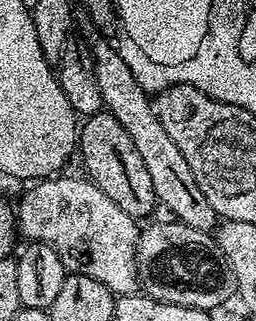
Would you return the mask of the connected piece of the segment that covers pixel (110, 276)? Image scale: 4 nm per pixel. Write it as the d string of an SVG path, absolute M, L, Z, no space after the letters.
M47 177L41 181L35 182L31 191L26 191L22 195L22 200L16 203L16 226L20 232L21 238L26 241L37 241L48 245L52 249L56 249L56 253L60 257L60 261L65 265L67 272L72 275L83 275L84 277L93 277L96 281L100 281L100 285L108 285L108 289L116 297L123 295L133 295L139 290L140 280L138 278L138 236L140 227L136 219L129 216L128 213L120 209L116 202L108 197L107 193L102 192L89 178L82 179L58 179L62 177Z

